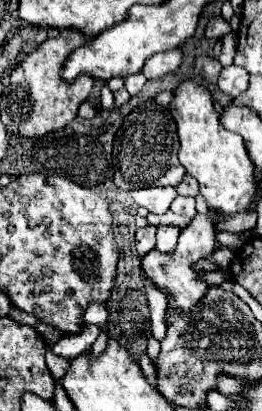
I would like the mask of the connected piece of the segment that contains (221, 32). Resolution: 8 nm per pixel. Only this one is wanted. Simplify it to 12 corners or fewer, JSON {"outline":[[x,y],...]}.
{"outline":[[214,17],[206,25],[206,37],[218,39],[230,33],[222,17]]}

